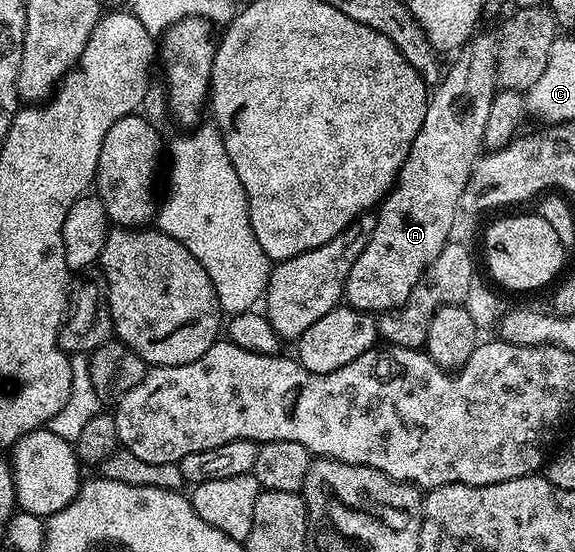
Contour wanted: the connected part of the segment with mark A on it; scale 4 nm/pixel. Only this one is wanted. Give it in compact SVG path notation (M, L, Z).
M482 32L474 35L460 49L457 56L459 60L452 66L447 78L449 85L445 90L437 88L430 93L425 120L420 122L419 132L411 140L411 147L403 167L399 169L395 185L378 207L379 219L371 230L371 239L364 244L360 254L354 255L351 270L347 273L345 302L354 310L386 312L404 306L407 301L403 299L403 294L411 294L414 288L411 282L419 282L415 274L422 277L427 269L423 262L427 263L431 254L437 254L435 250L441 252L450 241L450 230L460 213L462 192L483 148L484 125L487 124L490 106L497 92L495 76L497 78L499 74L498 43L496 37L494 39Z

